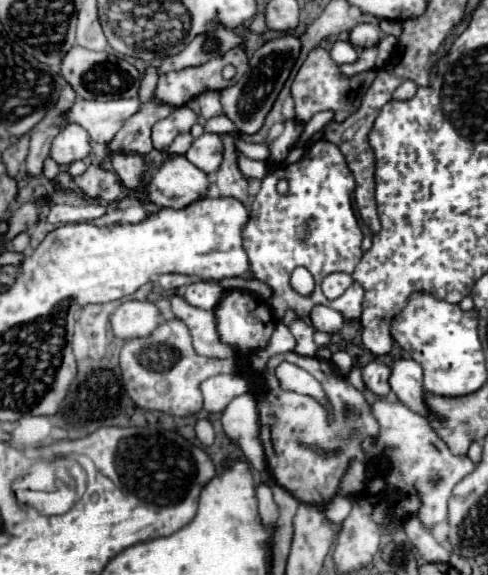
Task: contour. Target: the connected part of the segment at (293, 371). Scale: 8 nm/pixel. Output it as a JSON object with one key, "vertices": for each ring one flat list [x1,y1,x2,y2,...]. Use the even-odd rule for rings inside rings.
{"vertices":[[281,362,275,368,275,376,277,376,283,390,309,394,309,396,317,398,321,404,325,404,329,408,329,402,327,402,327,398,325,398,325,394,321,390,321,384,309,372,305,372,303,368,299,368,299,366,291,364,291,362]]}

